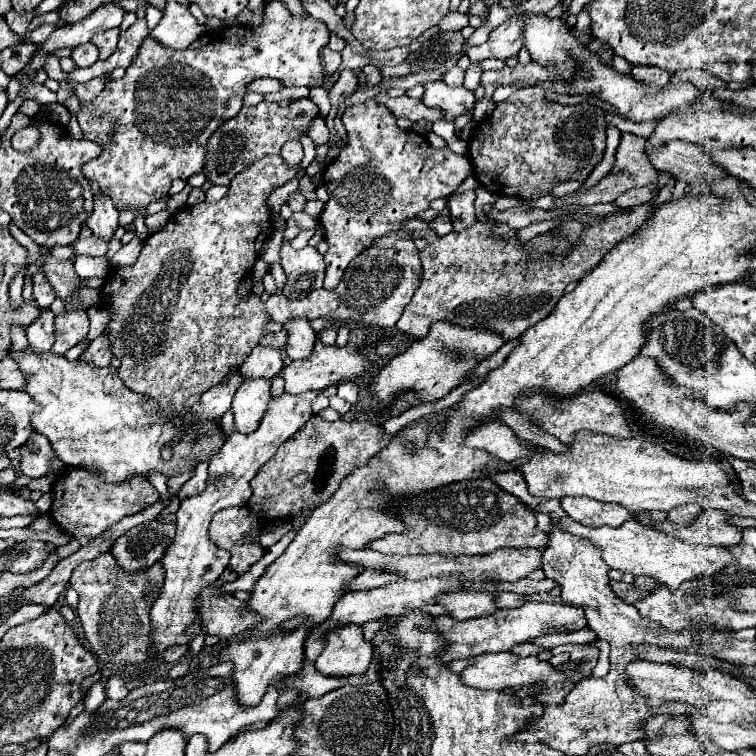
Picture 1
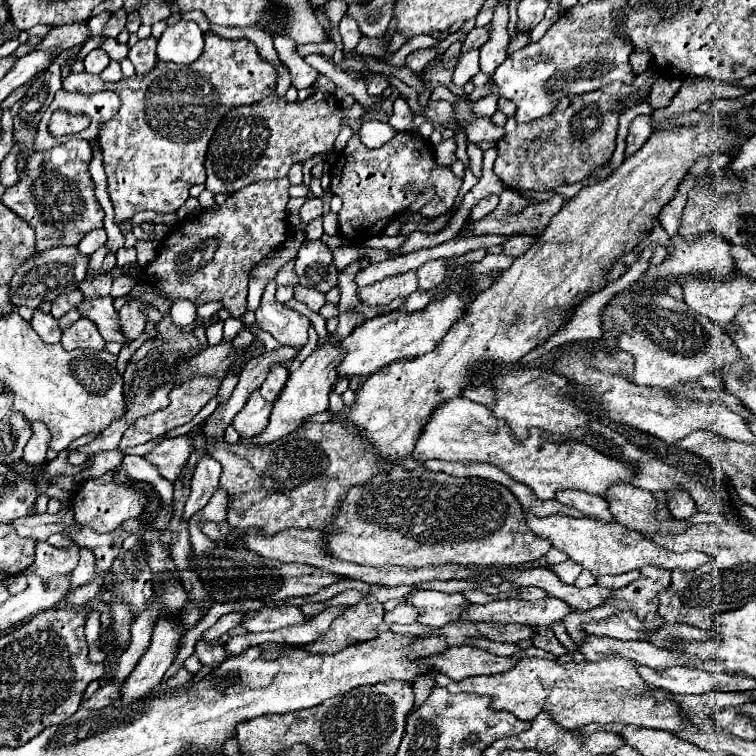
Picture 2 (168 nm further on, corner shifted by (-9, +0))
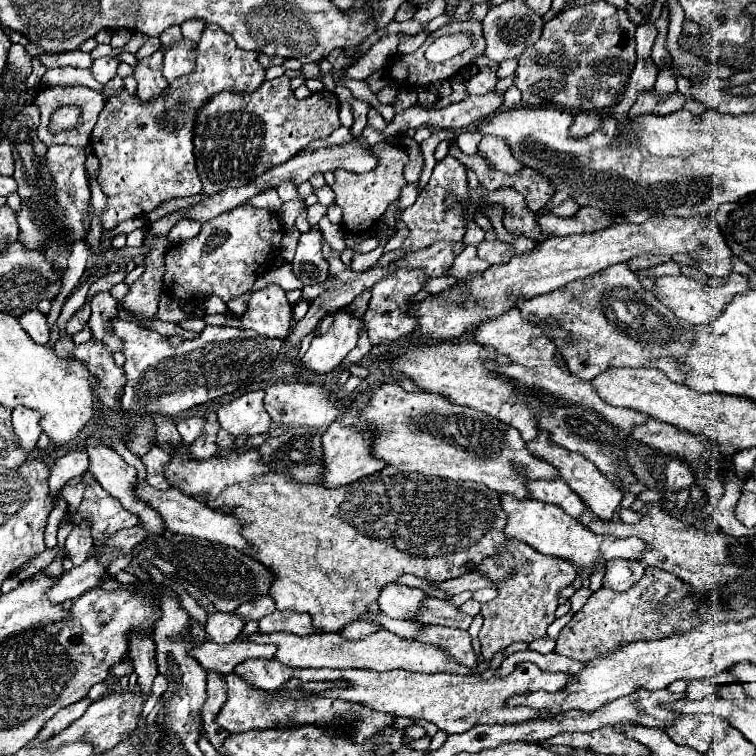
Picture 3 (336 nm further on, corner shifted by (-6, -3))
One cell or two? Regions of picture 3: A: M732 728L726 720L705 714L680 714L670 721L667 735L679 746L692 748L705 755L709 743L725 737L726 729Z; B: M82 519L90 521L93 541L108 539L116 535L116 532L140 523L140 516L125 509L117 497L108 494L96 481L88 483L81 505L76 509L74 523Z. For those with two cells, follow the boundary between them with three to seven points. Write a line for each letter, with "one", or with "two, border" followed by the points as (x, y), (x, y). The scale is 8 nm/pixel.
A: one
B: one

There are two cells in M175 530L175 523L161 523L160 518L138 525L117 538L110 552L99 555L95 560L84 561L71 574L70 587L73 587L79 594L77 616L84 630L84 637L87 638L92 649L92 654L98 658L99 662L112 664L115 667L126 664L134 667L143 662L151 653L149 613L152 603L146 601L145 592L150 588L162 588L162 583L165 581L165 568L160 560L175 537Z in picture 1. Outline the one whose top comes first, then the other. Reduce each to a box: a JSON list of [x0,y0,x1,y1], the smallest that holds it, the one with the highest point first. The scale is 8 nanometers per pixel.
[[110,518,176,573],[70,552,165,666]]

